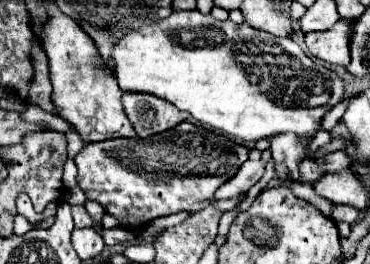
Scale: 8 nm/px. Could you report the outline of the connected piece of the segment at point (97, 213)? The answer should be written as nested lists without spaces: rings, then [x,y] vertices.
[[[86,201],[86,211],[90,213],[90,217],[94,219],[96,225],[94,229],[102,235],[104,227],[102,226],[102,217],[104,217],[104,209],[96,203],[96,201]]]

